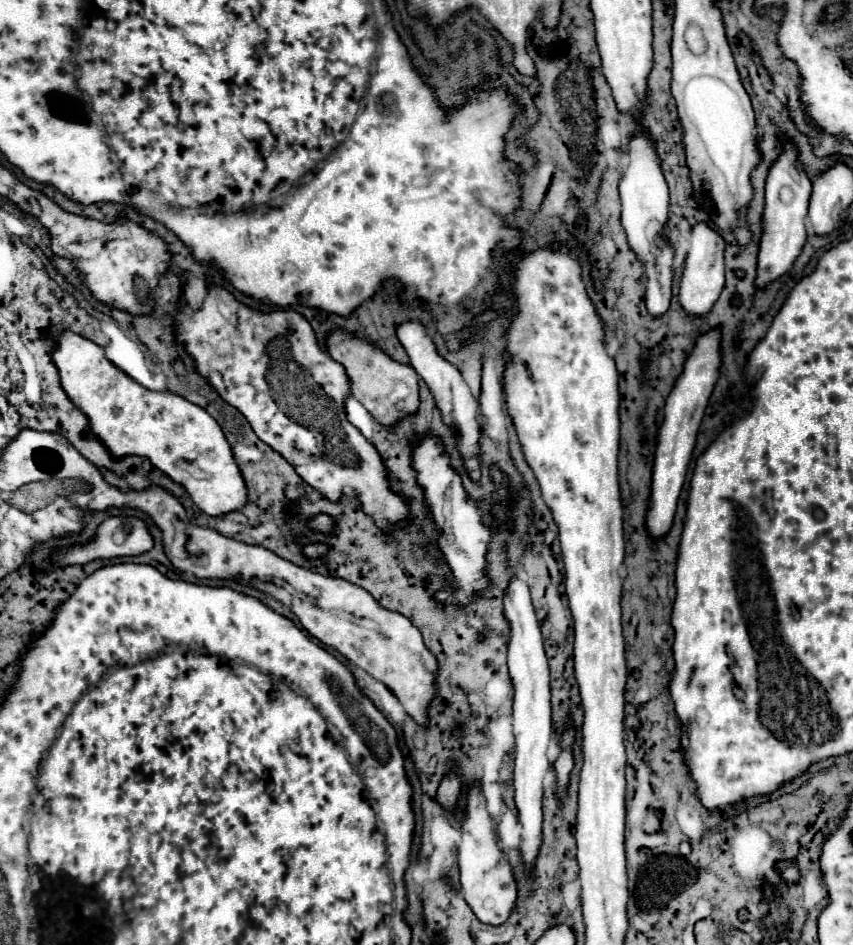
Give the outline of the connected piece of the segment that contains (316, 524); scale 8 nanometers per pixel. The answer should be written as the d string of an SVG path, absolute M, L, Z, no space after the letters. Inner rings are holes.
M317 515L317 517L309 523L309 527L319 529L319 531L323 531L323 533L329 533L329 531L333 529L333 519L329 519L329 515Z

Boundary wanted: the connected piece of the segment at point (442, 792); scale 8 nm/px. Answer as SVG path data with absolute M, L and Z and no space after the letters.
M451 773L451 775L443 777L443 781L441 781L439 791L437 791L437 801L439 801L443 807L453 809L459 793L461 793L461 781L459 781L459 777L457 777L455 773Z

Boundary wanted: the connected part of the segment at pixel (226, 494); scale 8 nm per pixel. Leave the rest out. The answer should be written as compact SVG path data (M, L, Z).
M73 331L59 335L51 359L59 371L63 391L87 417L87 431L115 457L147 457L157 469L181 483L193 503L207 515L223 515L245 505L247 491L231 447L217 421L205 409L177 393L141 387L117 369L99 345Z

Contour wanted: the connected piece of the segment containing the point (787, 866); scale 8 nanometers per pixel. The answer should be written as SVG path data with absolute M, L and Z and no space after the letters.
M779 863L779 869L781 869L781 875L783 875L783 879L785 881L789 881L789 883L797 883L799 881L799 871L797 871L797 867L793 865L793 863Z

